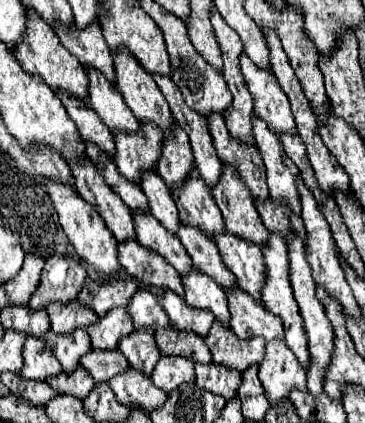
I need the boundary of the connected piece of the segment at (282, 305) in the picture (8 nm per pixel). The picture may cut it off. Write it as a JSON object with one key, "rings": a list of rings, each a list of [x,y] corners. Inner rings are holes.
{"rings":[[[269,234],[269,242],[263,248],[263,256],[265,256],[265,264],[267,264],[267,282],[263,286],[263,304],[269,312],[277,314],[283,320],[285,342],[287,342],[289,350],[297,356],[301,366],[305,370],[309,370],[311,356],[309,356],[309,348],[307,348],[307,340],[305,340],[305,326],[303,326],[297,302],[293,300],[293,290],[291,290],[291,284],[289,284],[289,258],[285,256],[285,248],[287,248],[287,244],[285,244],[285,240],[281,240],[281,236]]]}

